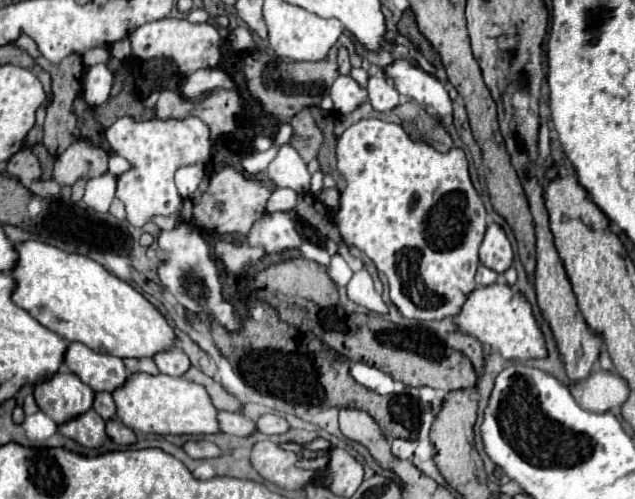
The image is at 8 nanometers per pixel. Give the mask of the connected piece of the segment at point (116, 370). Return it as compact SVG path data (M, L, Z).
M72 343L66 353L66 367L78 375L88 387L98 391L114 393L128 381L128 371L120 357L96 353L86 345Z

